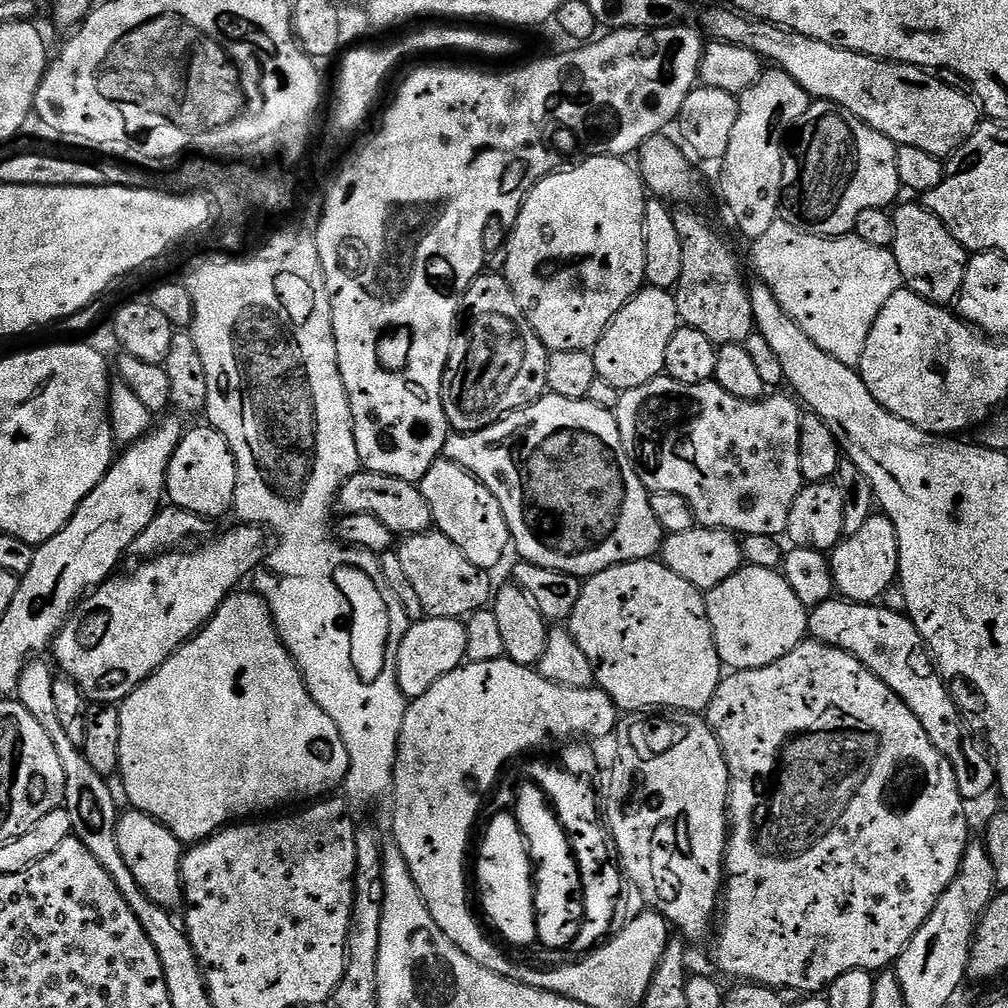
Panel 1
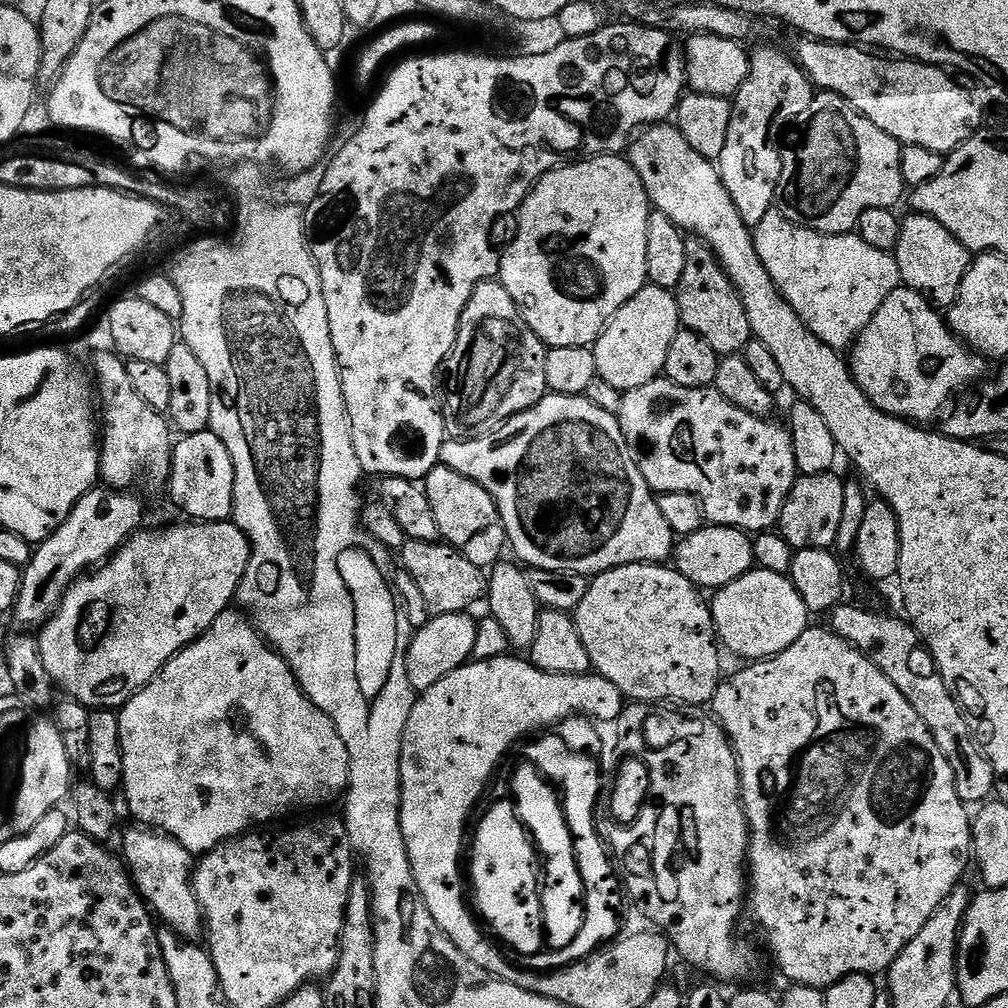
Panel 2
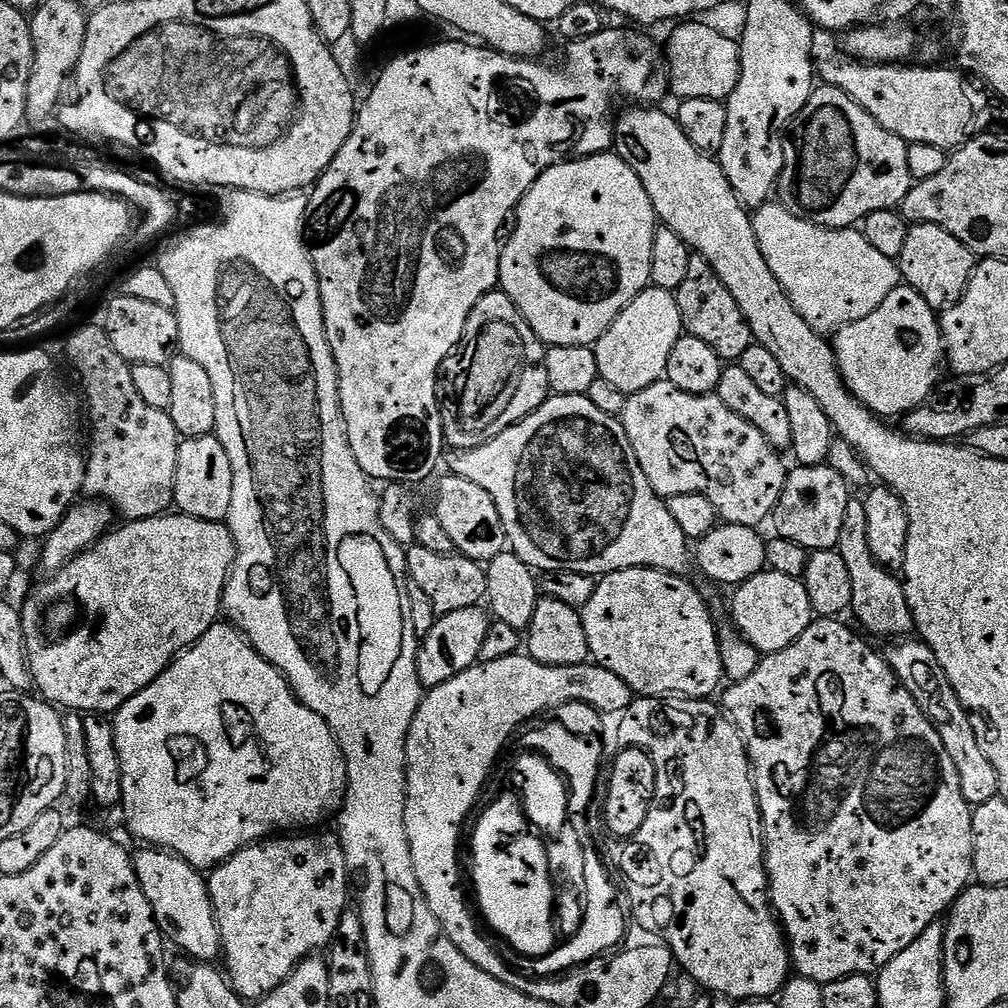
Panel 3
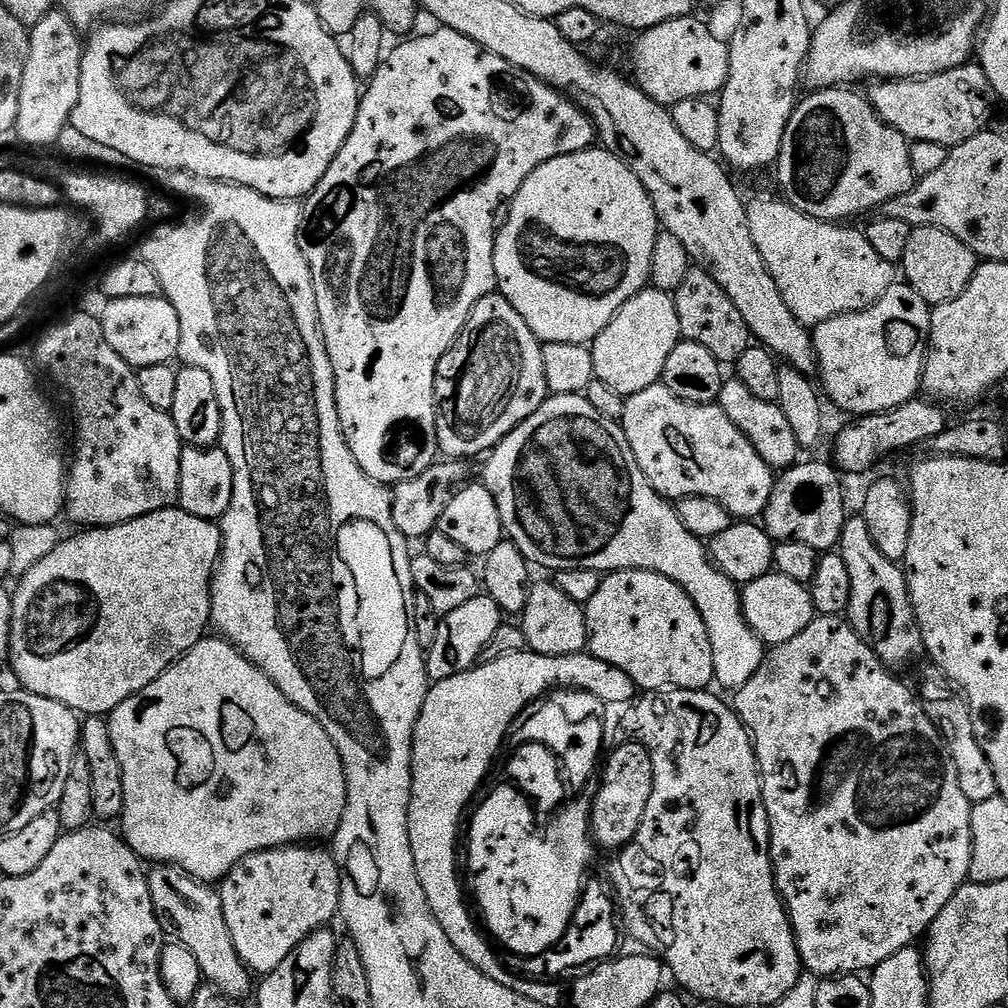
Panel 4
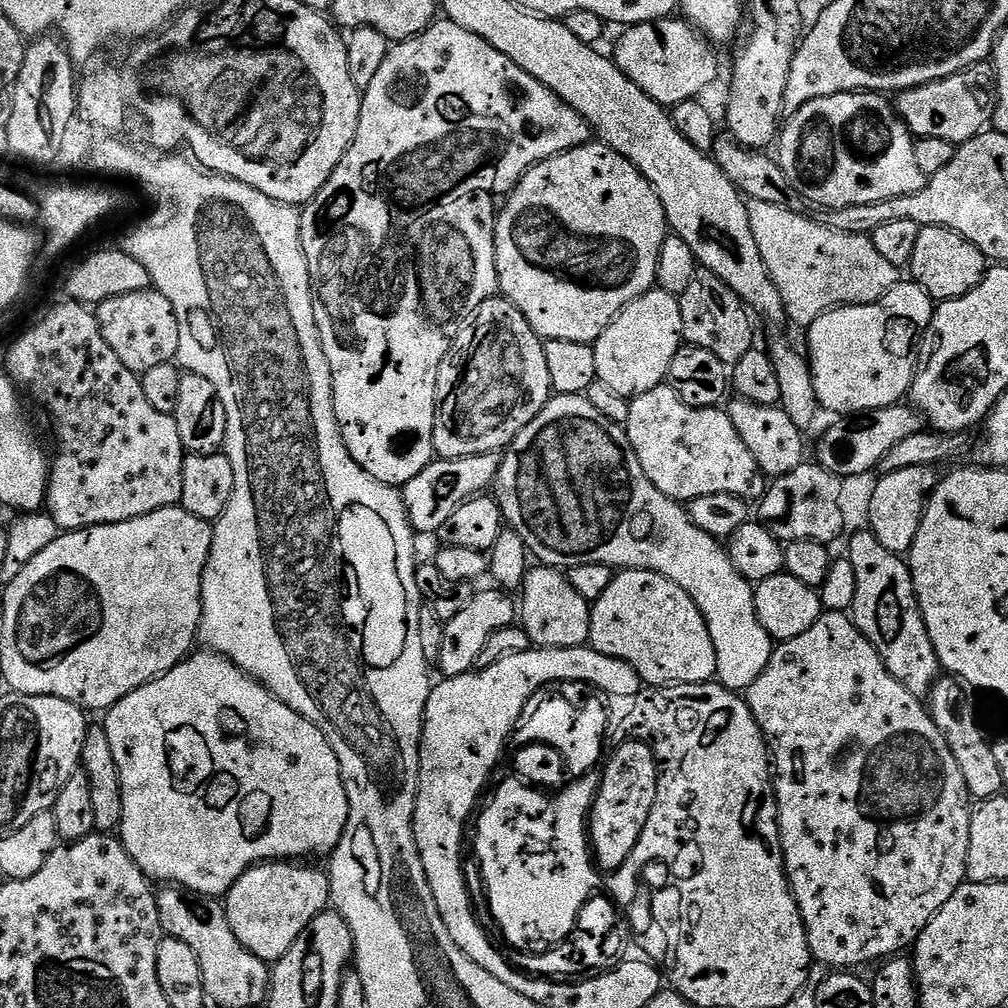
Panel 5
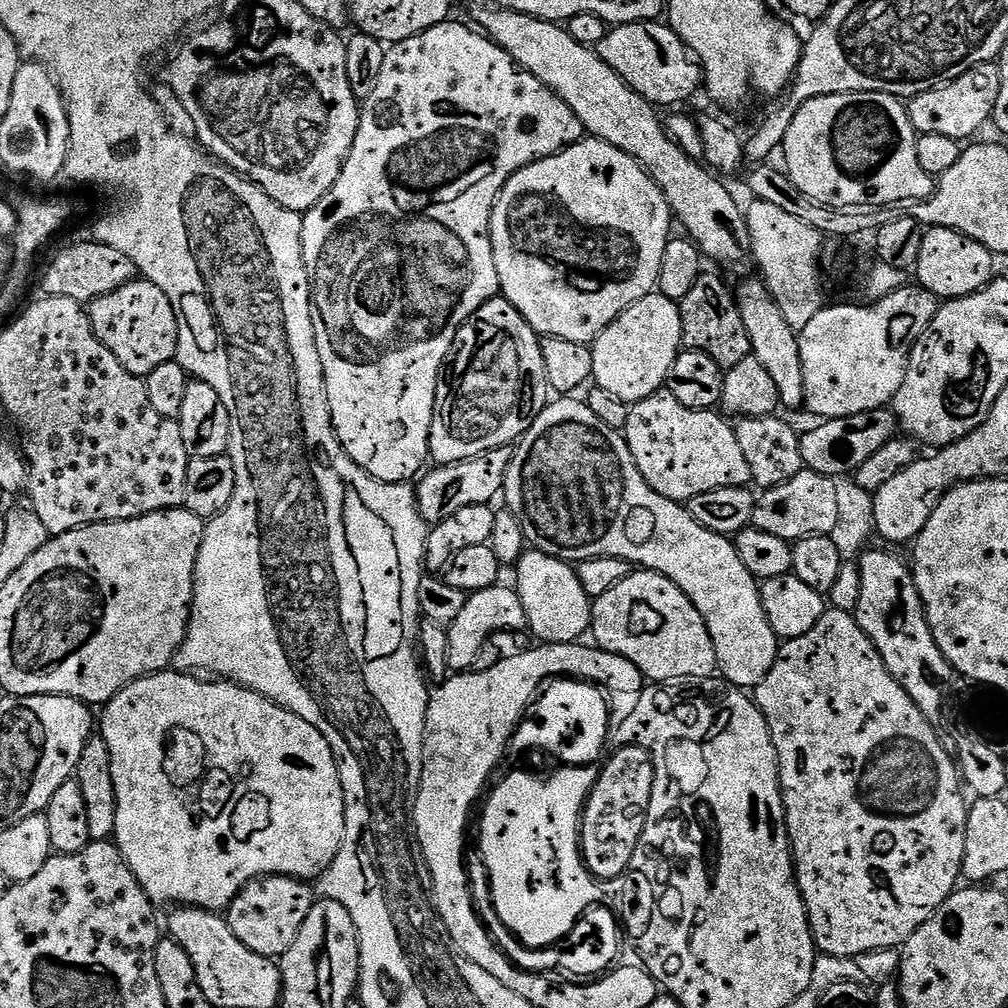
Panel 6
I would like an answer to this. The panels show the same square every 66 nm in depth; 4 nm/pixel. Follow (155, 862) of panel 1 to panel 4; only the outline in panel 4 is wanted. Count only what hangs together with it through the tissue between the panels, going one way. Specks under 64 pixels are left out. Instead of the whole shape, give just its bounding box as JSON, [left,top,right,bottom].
[148,866,254,1001]

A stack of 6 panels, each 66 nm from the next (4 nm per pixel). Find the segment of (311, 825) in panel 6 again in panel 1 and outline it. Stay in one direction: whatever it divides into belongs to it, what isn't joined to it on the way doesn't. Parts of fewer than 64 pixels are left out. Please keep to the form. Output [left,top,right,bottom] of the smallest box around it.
[118,590,350,846]

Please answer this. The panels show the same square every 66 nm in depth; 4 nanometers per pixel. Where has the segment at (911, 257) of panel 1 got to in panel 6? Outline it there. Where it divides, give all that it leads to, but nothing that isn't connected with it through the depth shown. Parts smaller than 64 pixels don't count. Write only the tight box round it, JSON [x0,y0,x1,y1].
[914,228,994,301]

